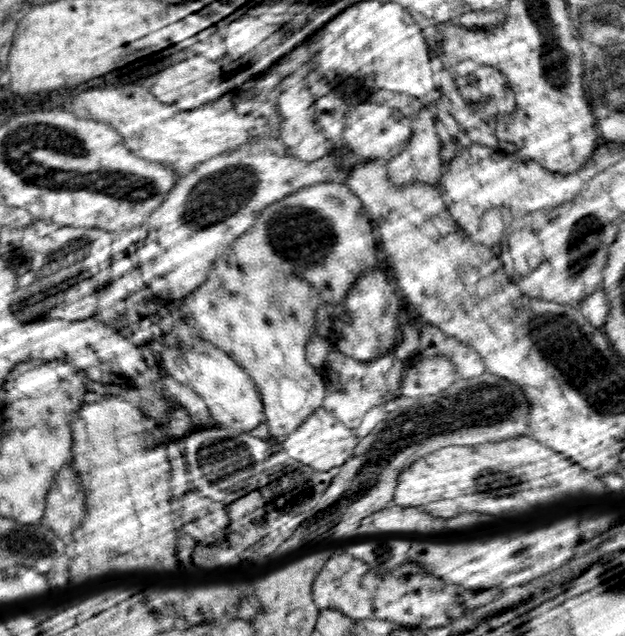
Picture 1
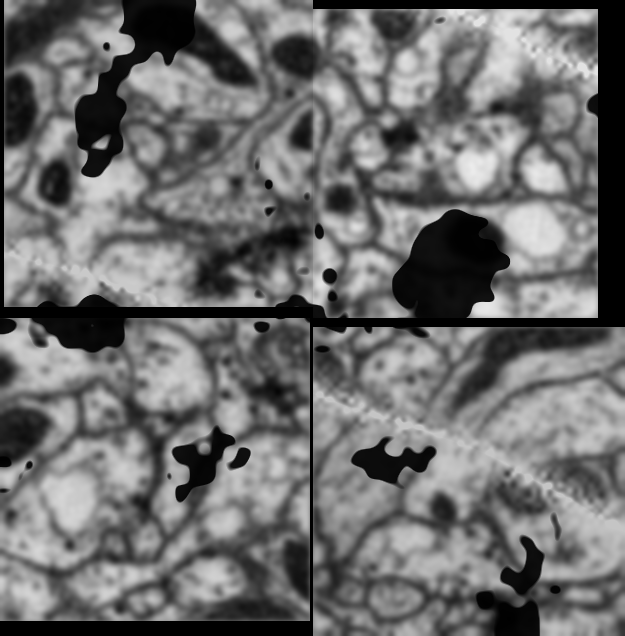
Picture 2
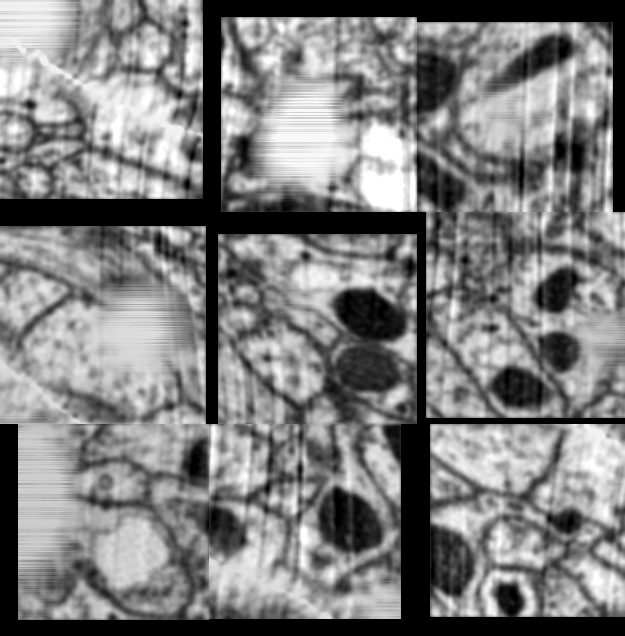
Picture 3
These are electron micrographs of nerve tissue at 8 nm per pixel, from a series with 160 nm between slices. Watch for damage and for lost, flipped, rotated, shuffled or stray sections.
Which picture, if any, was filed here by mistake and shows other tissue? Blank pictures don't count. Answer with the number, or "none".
none

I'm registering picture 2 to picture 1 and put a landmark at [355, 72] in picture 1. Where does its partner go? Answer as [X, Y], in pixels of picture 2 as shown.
[162, 326]

